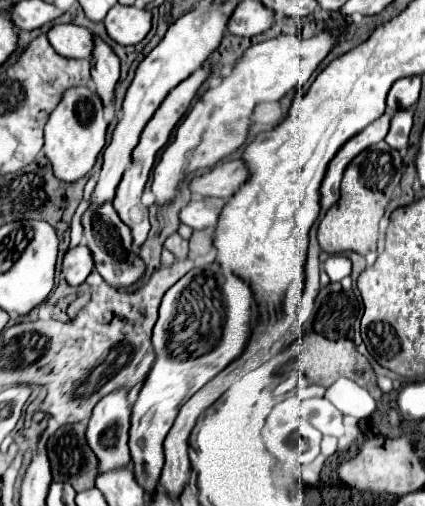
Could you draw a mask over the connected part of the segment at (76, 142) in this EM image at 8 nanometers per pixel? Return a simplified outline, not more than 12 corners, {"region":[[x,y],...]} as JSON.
{"region":[[93,88],[65,92],[43,154],[69,184],[95,166],[107,120]]}

